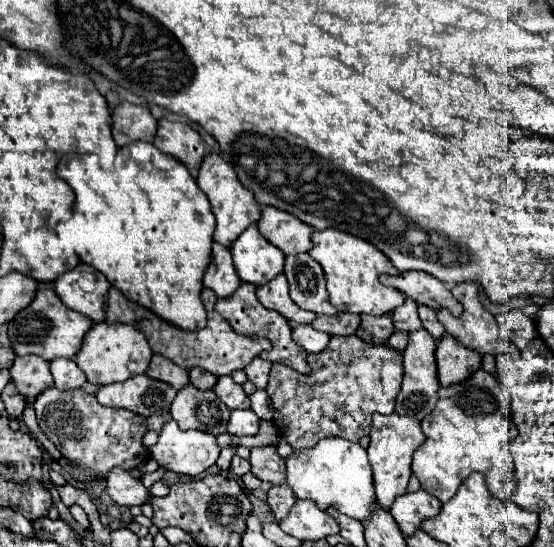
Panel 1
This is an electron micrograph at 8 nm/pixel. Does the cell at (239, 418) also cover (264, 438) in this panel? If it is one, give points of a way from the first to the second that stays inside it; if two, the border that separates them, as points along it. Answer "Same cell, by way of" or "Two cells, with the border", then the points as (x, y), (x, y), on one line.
Two cells, with the border (234, 438), (250, 437), (257, 435), (257, 433), (259, 432), (261, 421)

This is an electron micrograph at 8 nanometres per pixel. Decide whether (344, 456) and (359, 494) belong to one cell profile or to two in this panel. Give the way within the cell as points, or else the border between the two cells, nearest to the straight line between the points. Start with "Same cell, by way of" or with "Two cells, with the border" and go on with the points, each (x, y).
Same cell, by way of (351, 475)

